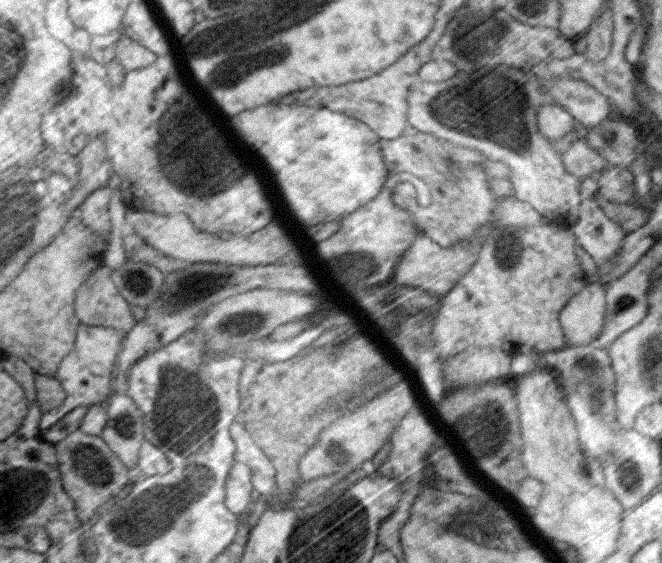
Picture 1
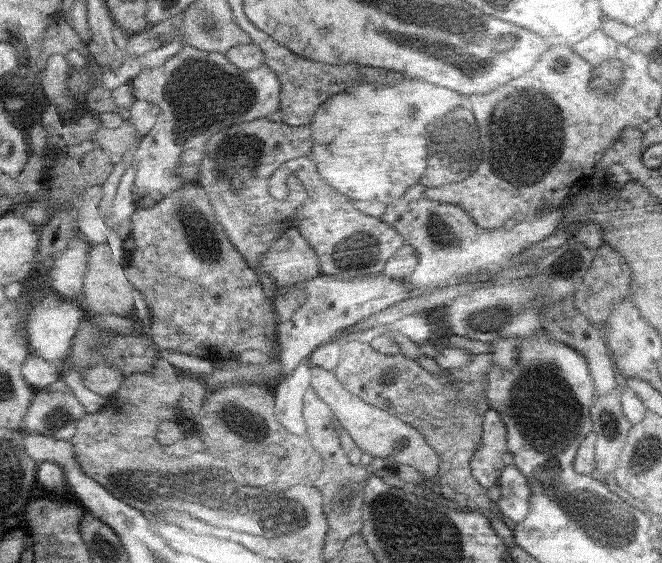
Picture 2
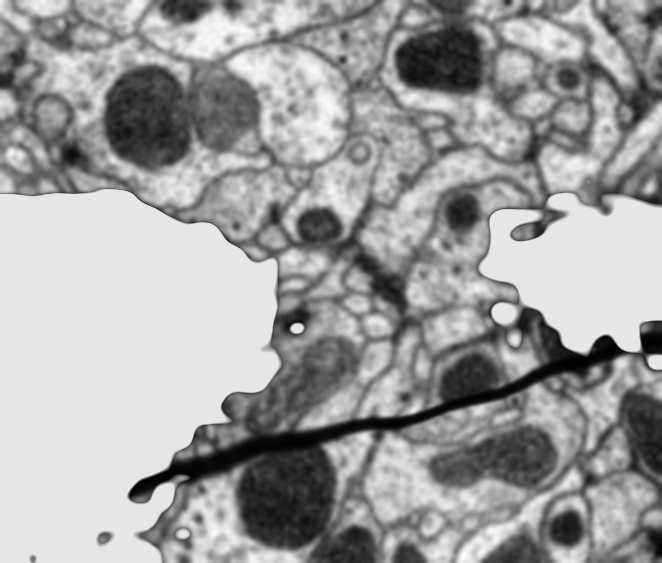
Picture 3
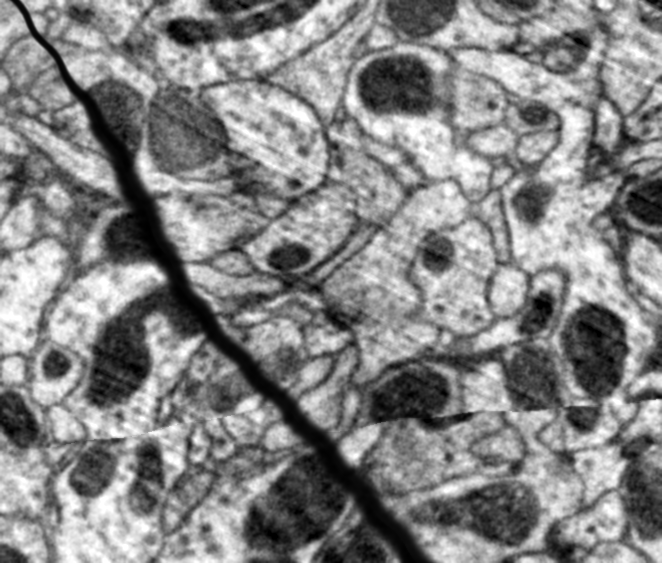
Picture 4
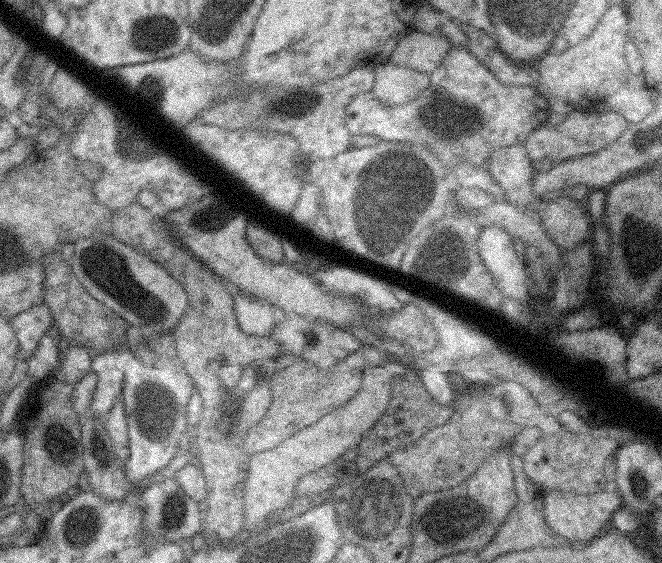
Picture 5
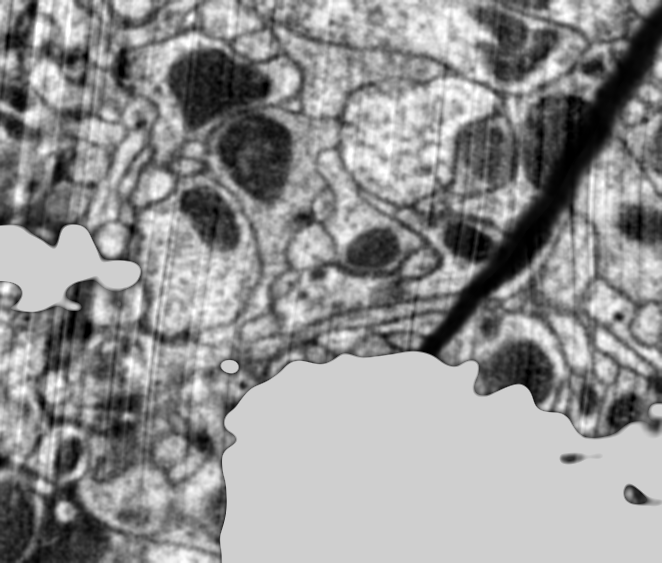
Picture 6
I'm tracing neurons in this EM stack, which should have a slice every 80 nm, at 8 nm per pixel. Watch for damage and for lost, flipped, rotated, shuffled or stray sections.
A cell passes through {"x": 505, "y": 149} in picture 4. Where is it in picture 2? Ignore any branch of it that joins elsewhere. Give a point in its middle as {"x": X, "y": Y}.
{"x": 123, "y": 138}

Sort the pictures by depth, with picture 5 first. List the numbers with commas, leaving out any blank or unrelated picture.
5, 6, 2, 1, 3, 4

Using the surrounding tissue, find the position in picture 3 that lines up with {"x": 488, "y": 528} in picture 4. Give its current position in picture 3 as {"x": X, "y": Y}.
{"x": 515, "y": 474}

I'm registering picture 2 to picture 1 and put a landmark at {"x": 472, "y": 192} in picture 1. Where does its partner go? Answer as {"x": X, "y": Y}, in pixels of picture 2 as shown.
{"x": 228, "y": 180}

